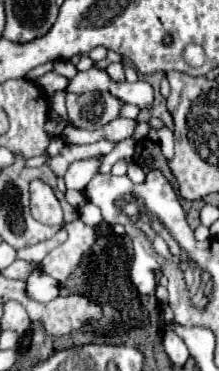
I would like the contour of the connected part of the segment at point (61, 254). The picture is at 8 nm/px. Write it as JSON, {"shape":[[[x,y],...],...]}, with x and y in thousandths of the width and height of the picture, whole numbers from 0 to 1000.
{"shape":[[[374,593],[283,604],[283,615],[311,625],[311,647],[283,663],[247,668],[192,706],[192,728],[265,760],[292,760],[301,744],[338,733],[338,722],[374,706],[374,690],[411,679],[438,647],[429,615],[393,609]]]}

